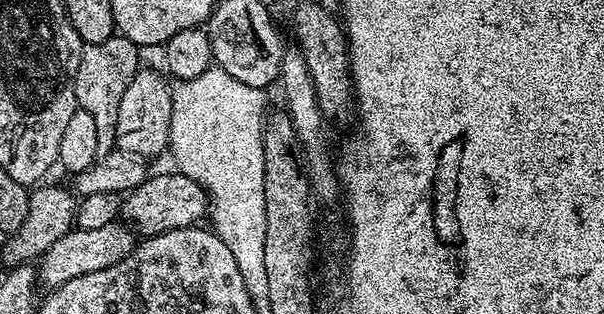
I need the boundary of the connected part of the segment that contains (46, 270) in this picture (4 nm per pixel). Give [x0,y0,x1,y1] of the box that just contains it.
[36,220,136,291]

